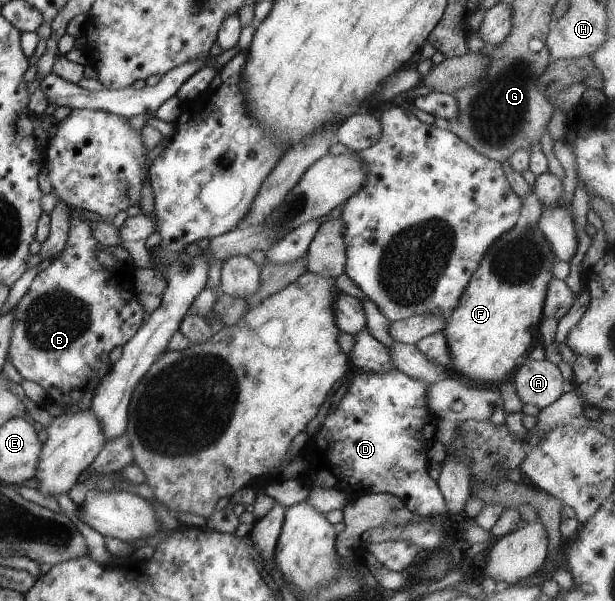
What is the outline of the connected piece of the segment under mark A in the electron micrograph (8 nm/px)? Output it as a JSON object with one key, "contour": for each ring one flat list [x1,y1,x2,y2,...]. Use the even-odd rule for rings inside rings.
{"contour":[[523,359,513,371,511,381,523,404,539,409,552,404,561,394,563,377,547,360]]}

